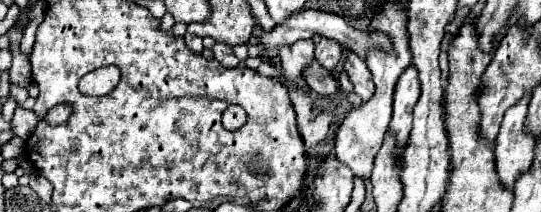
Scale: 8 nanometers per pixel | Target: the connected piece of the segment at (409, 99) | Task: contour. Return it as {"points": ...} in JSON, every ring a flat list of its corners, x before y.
{"points":[[410,64,398,78,394,88,394,114,390,122,390,130,396,134,400,146,408,142,410,126,412,126,412,108,420,98,420,80,418,70]]}

